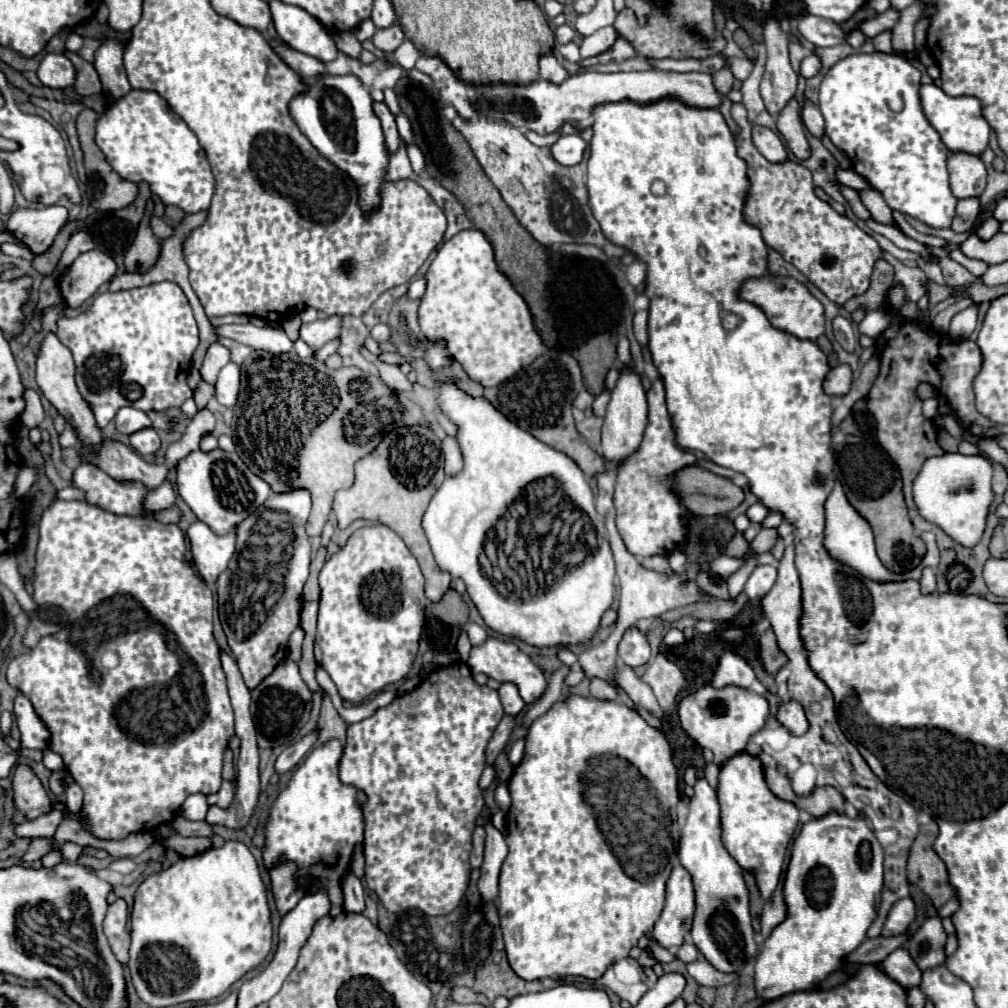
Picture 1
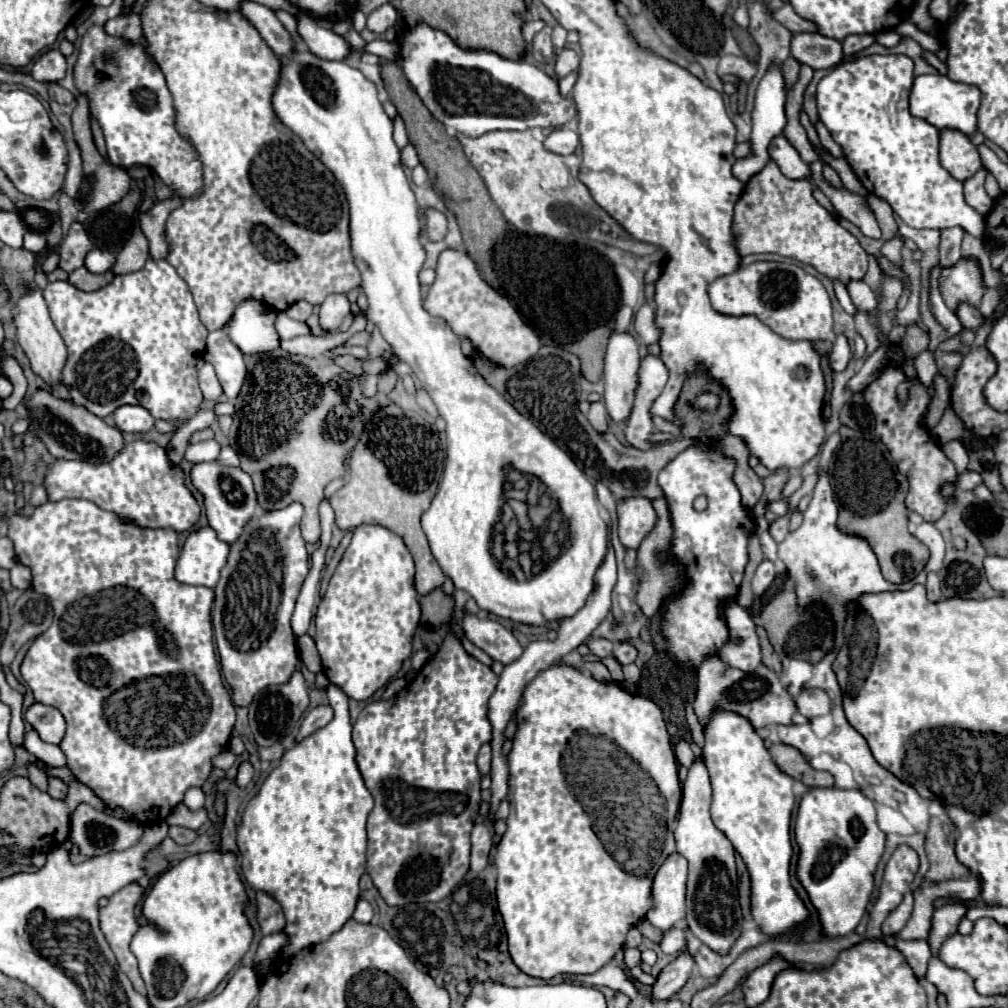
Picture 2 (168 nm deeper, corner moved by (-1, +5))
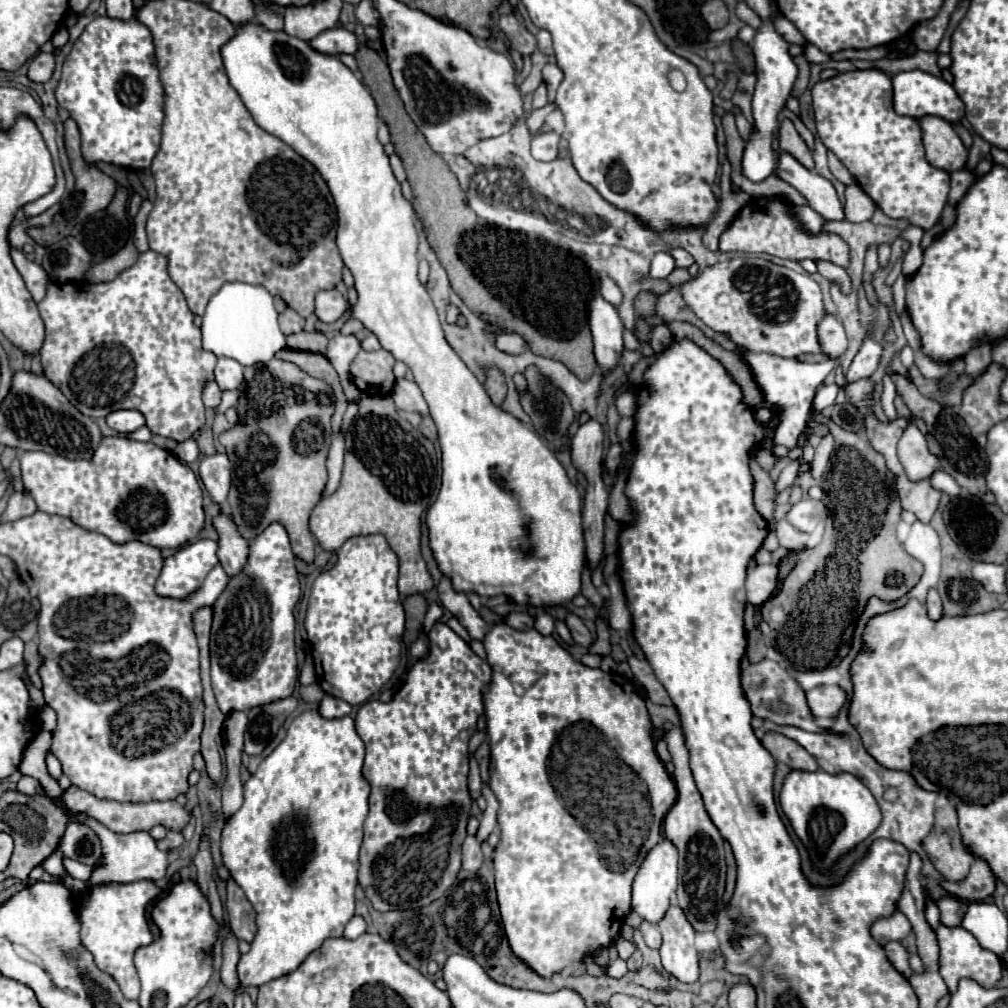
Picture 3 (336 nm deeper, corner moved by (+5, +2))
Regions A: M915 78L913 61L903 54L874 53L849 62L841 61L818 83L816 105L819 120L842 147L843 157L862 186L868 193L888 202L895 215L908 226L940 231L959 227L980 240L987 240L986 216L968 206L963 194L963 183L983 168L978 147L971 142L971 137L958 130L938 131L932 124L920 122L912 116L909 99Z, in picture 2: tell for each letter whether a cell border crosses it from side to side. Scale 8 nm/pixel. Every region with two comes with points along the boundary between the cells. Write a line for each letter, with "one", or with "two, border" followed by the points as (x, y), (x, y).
A: two, border (940, 131), (938, 146), (939, 163), (953, 177), (963, 182)

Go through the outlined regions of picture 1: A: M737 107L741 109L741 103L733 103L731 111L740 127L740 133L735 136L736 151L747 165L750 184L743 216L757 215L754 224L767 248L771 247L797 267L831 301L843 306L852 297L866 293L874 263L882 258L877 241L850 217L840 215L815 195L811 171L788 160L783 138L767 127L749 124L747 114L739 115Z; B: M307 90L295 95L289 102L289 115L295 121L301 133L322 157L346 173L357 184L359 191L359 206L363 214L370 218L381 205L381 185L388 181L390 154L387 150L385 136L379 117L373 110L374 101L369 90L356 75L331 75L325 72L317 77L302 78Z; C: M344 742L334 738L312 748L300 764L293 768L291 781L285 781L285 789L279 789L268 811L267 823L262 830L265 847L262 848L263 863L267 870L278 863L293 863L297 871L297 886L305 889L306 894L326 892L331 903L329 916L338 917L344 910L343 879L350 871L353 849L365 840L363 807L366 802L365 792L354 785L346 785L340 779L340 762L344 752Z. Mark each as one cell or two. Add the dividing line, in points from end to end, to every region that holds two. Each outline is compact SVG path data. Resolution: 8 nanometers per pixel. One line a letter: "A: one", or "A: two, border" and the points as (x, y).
A: two, border (752, 124), (751, 140), (754, 146), (771, 162), (778, 163), (787, 160)
B: one
C: one

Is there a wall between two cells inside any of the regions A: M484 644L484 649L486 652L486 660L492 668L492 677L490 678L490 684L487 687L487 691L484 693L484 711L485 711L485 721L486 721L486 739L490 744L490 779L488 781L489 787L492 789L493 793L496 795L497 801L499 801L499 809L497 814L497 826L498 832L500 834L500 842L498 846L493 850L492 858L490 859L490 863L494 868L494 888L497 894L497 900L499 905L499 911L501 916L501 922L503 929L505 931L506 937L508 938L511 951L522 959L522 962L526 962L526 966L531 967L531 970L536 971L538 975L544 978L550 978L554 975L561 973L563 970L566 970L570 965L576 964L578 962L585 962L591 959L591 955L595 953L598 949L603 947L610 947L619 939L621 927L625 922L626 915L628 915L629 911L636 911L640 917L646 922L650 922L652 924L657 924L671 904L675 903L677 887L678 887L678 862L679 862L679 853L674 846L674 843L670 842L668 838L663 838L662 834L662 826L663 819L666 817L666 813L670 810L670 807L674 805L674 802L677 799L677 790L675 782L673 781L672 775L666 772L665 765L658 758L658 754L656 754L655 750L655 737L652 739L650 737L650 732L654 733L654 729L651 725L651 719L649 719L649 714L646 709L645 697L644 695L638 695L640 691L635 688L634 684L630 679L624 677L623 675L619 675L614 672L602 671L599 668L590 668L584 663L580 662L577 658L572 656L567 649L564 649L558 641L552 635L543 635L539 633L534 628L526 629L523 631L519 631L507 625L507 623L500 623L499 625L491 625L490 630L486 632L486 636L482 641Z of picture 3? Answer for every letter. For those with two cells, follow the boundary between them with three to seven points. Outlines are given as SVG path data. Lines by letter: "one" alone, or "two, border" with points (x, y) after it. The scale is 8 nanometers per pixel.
A: two, border (662, 837), (643, 857), (633, 876), (630, 890), (631, 909)

